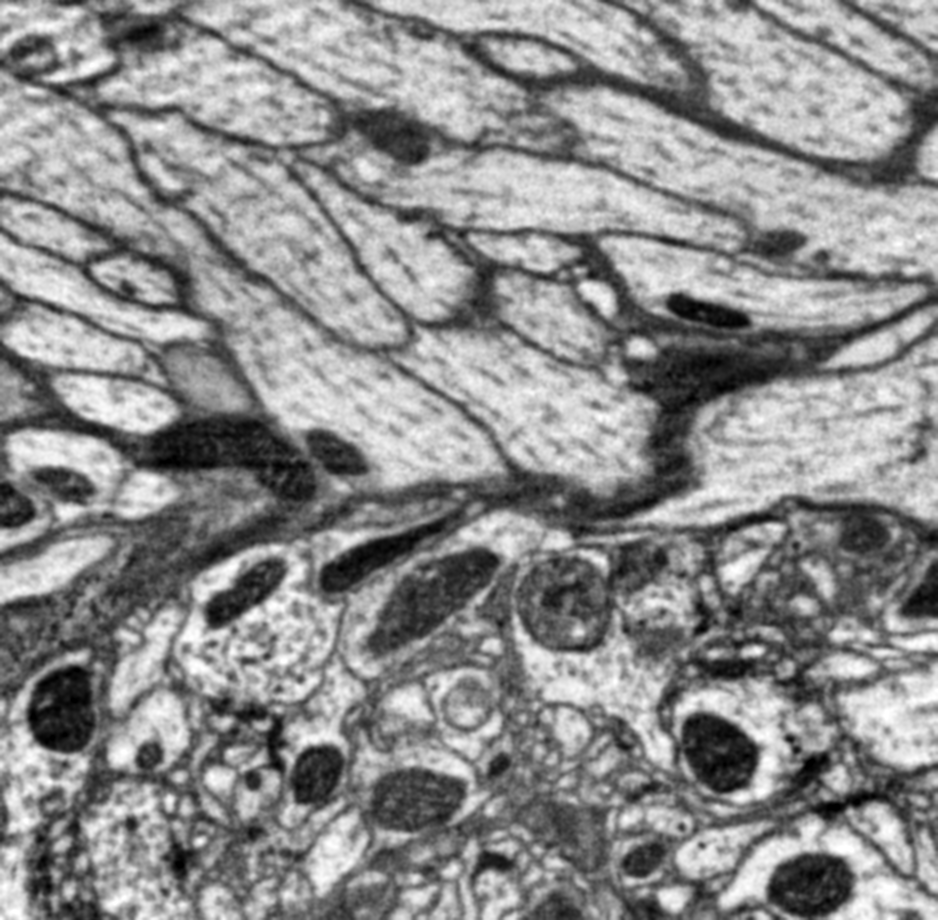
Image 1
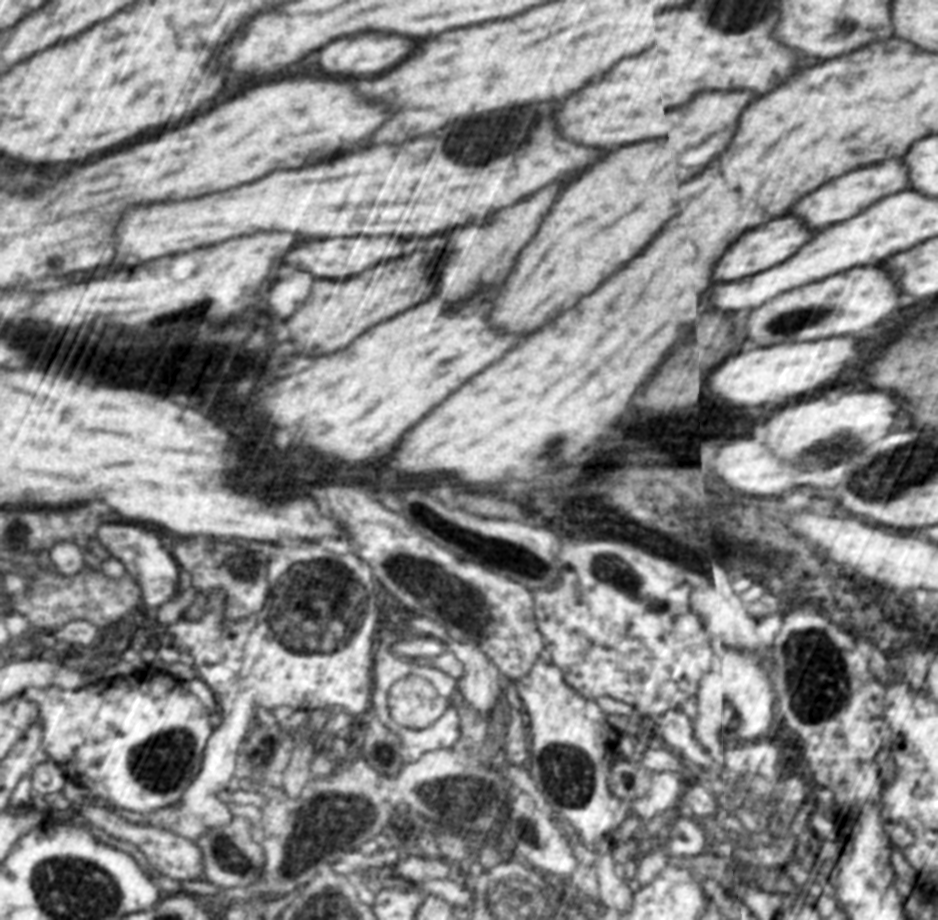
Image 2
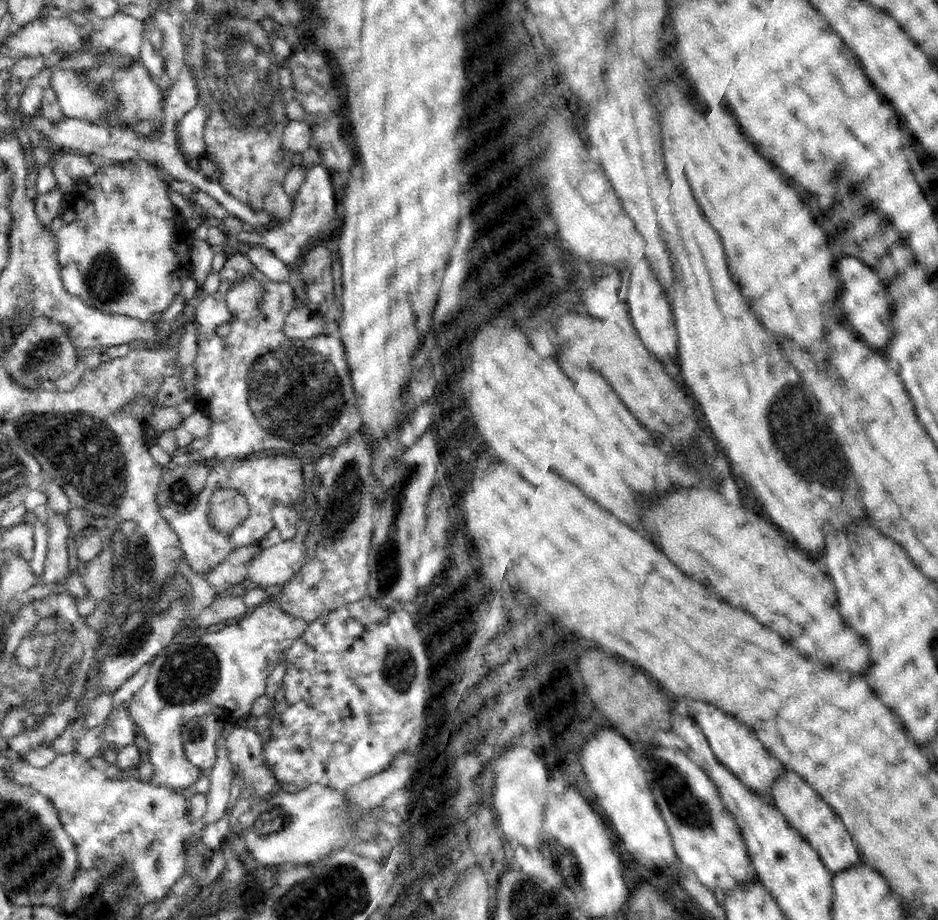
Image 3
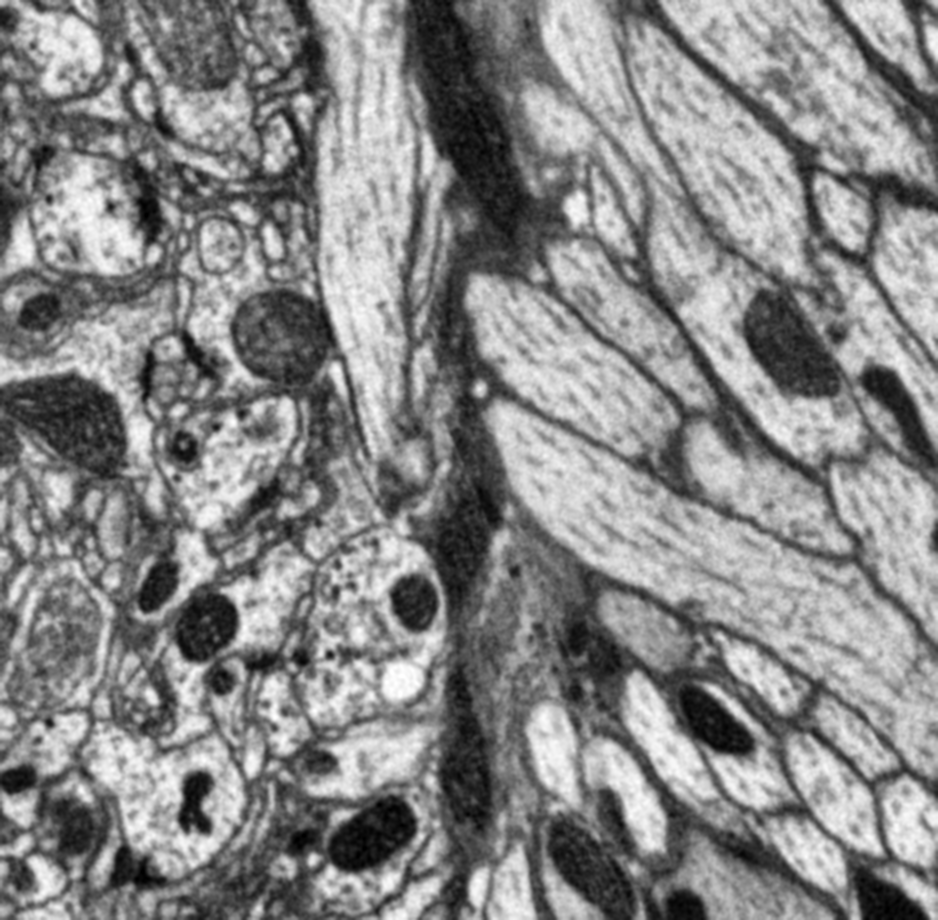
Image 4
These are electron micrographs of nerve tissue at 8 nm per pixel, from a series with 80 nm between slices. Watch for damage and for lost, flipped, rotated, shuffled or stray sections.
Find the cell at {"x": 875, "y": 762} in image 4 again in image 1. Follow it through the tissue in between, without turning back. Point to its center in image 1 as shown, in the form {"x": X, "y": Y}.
{"x": 41, "y": 226}

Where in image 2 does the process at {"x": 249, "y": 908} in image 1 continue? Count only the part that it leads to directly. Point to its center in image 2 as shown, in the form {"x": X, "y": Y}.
{"x": 615, "y": 893}

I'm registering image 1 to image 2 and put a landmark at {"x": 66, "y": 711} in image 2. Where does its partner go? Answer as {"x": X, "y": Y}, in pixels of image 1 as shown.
{"x": 817, "y": 706}

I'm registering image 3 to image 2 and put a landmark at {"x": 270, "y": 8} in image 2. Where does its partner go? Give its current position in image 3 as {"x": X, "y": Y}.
{"x": 877, "y": 191}

